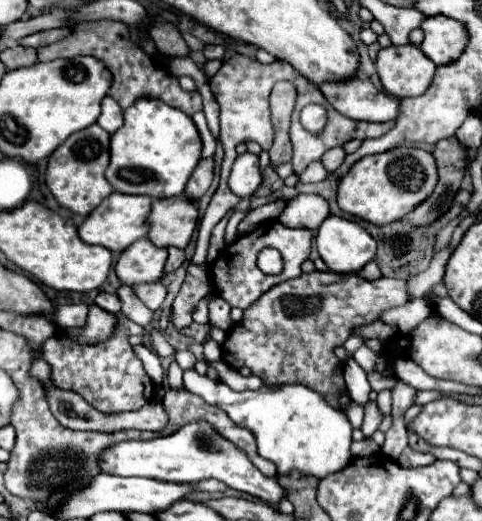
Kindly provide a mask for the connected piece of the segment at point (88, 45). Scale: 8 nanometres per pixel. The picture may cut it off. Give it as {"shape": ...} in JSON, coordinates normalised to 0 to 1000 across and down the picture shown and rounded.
{"shape":[[[191,40],[191,44],[166,44],[145,75],[95,86],[79,94],[83,117],[108,117],[120,109],[162,109],[162,106],[187,106],[207,113],[220,132],[232,140],[232,167],[224,175],[228,186],[253,205],[266,209],[286,186],[320,186],[340,198],[349,198],[361,209],[382,213],[386,221],[402,221],[419,213],[419,186],[411,175],[378,175],[369,163],[369,152],[357,144],[344,144],[336,132],[328,132],[315,113],[286,90],[270,90],[270,56],[257,44],[245,40]]]}

